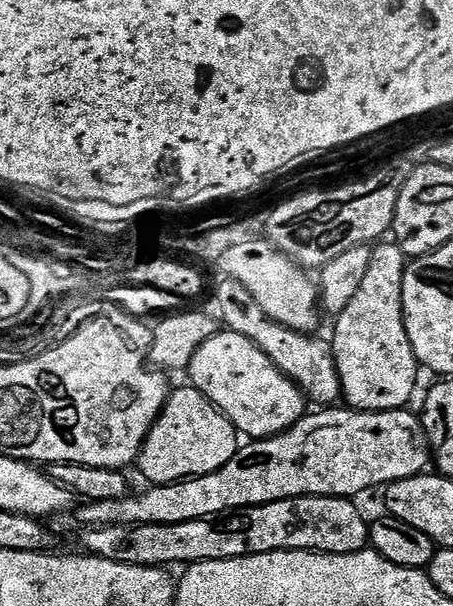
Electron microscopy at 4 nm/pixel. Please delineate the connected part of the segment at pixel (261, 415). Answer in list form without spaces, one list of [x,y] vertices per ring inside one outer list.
[[[228,329],[218,330],[217,334],[203,341],[199,349],[195,349],[195,357],[191,357],[187,368],[188,375],[188,382],[227,416],[237,432],[242,436],[249,435],[245,437],[250,440],[270,439],[272,435],[278,435],[294,427],[307,414],[307,396],[273,364],[271,357],[267,357],[267,353],[263,353],[263,349],[255,345],[255,341]]]

